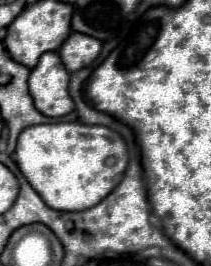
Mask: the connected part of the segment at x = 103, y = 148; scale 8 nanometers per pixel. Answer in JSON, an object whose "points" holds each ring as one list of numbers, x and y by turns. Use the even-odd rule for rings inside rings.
{"points":[[46,123,24,129,16,145,16,163,42,201,56,211,84,211,100,203,122,179,128,151,122,137,102,125]]}

